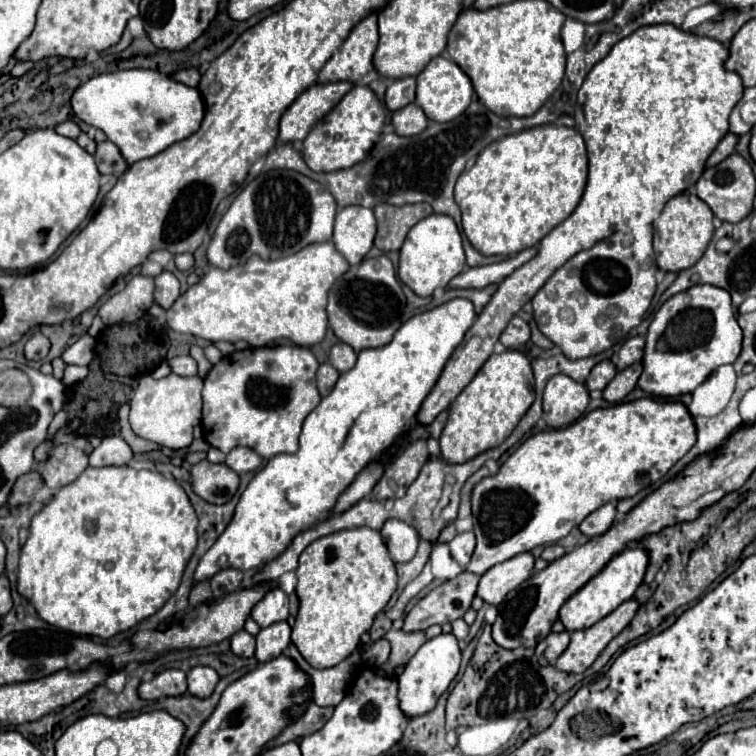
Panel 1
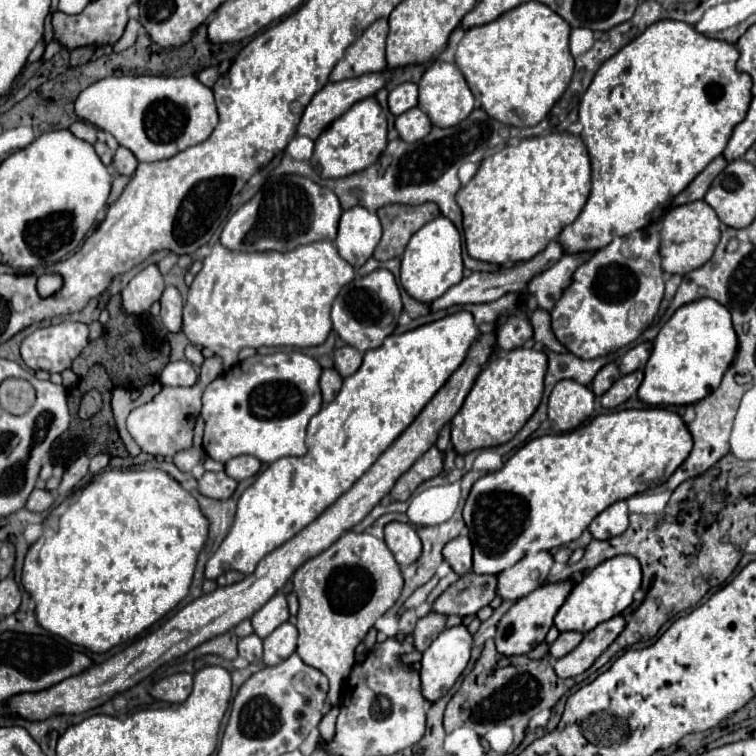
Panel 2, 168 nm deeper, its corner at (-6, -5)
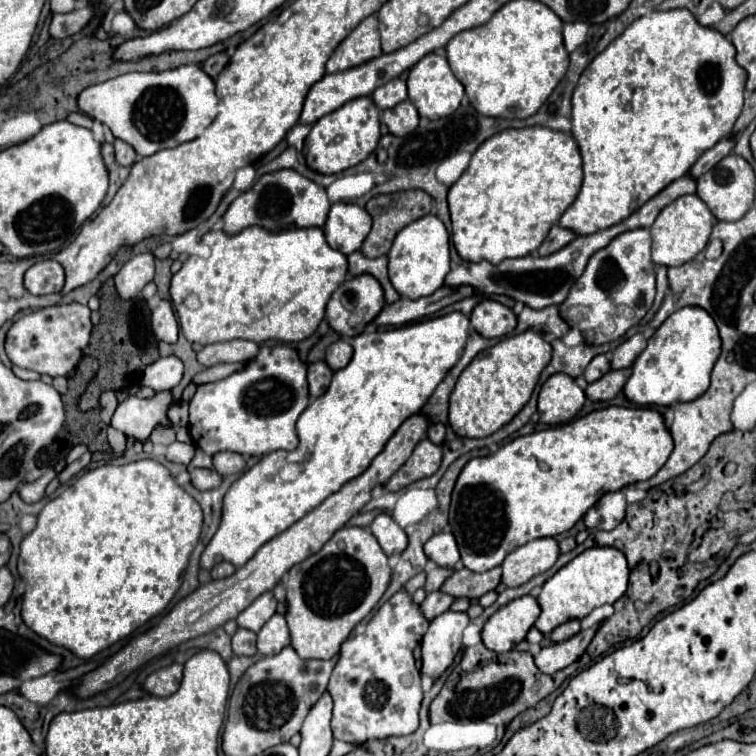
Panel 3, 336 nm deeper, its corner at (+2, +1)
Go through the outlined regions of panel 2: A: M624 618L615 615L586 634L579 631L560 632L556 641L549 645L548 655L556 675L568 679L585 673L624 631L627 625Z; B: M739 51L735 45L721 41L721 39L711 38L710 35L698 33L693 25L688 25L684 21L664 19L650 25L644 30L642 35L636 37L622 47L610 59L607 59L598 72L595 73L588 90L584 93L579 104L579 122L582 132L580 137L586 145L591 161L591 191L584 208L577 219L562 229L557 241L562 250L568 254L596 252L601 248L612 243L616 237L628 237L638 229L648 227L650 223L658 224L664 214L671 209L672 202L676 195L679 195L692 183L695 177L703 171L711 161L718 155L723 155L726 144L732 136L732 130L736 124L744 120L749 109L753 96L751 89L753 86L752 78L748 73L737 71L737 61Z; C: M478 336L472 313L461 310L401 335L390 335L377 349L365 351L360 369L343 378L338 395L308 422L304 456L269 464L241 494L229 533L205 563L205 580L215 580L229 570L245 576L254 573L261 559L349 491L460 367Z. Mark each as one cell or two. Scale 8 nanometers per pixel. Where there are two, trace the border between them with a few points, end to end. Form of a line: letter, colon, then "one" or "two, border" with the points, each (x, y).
A: two, border (584, 634), (573, 649), (552, 661)
B: one
C: one

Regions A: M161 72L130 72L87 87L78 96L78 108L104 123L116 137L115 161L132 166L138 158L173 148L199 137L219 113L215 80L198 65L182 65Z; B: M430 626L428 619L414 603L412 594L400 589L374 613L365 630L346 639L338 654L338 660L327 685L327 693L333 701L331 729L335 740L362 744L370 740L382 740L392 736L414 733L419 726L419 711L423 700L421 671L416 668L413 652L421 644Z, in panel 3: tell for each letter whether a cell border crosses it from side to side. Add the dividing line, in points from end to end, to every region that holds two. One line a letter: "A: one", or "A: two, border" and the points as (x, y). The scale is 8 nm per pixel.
A: two, border (116, 138), (125, 140), (138, 157)
B: one

